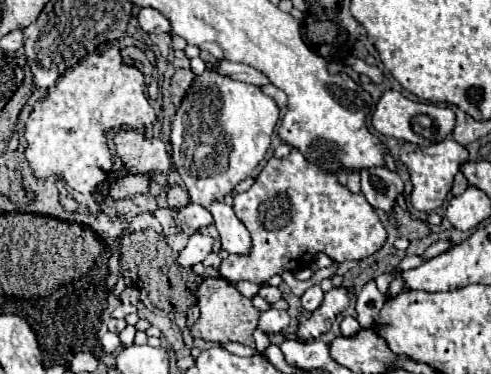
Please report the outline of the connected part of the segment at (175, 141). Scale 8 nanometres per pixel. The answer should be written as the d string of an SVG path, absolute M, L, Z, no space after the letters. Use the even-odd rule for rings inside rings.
M205 68L203 74L195 76L191 88L183 96L177 112L171 118L171 130L169 130L173 146L171 158L189 190L191 202L207 208L213 200L223 200L227 194L231 194L233 188L241 180L245 180L265 158L265 152L271 146L271 134L277 120L279 120L279 108L275 100L263 94L259 86L237 82L229 76L219 74L215 68Z

